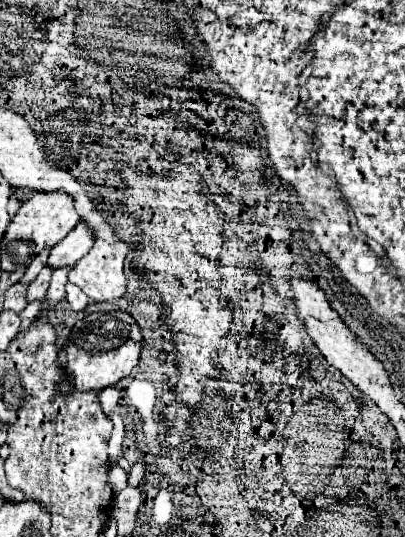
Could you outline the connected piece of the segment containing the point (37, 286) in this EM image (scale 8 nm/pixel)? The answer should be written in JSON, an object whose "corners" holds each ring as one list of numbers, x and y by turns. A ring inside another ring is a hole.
{"corners":[[44,267,40,271,40,275,28,285,28,295,26,295,28,301,40,301,40,299,44,299,48,283,50,283,50,275,52,275,52,271,48,267]]}

